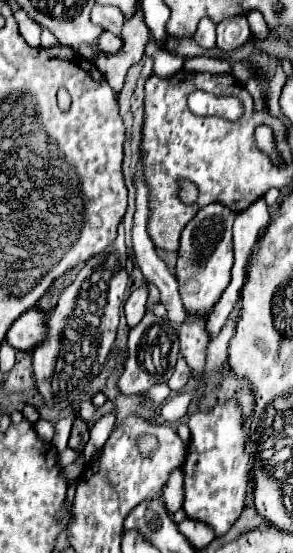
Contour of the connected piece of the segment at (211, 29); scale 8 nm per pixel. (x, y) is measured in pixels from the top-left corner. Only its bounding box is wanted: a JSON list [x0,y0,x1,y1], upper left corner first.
[194,19,216,49]

